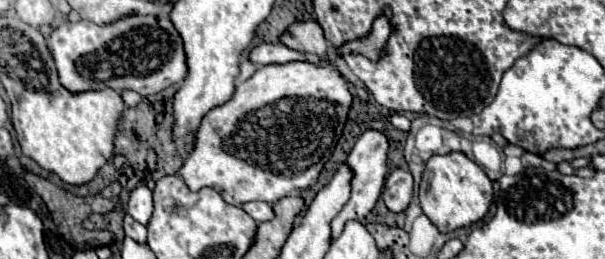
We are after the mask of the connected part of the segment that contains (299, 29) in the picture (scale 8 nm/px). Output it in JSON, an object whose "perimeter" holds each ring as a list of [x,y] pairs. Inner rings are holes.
{"perimeter":[[[306,21],[306,23],[294,23],[288,27],[288,31],[280,39],[286,47],[302,51],[302,53],[312,53],[318,55],[320,59],[330,59],[330,49],[324,39],[322,27],[316,21]]]}

